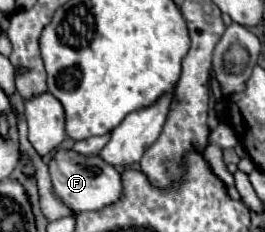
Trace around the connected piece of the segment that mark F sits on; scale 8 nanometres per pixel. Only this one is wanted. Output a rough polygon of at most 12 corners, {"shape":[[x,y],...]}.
{"shape":[[58,149],[54,193],[76,211],[124,195],[120,171],[98,155]]}

